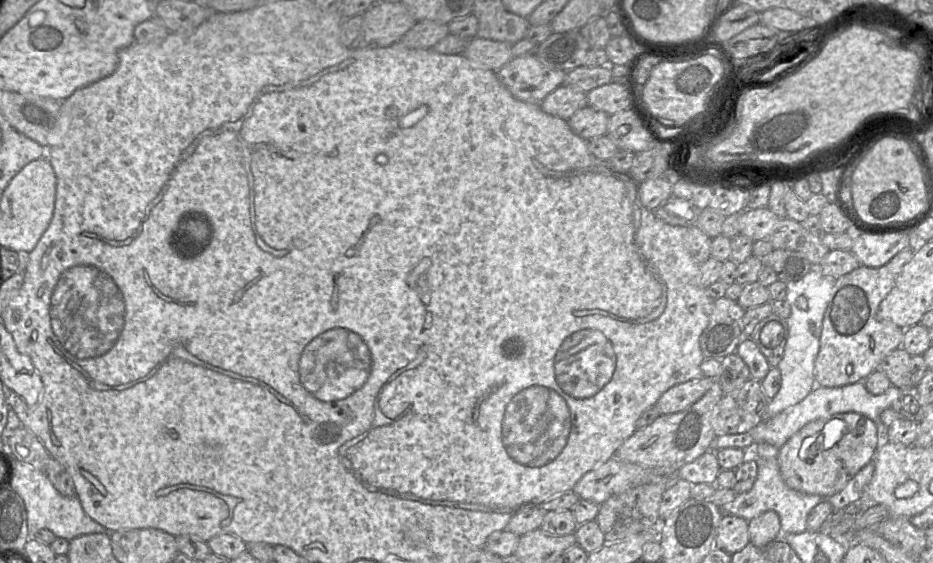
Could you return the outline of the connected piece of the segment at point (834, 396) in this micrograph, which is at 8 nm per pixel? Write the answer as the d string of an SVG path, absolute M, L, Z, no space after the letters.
M859 381L841 387L815 386L815 388L798 404L791 406L773 418L762 420L757 426L749 431L755 443L768 443L781 448L796 432L806 424L827 418L829 416L855 412L870 418L876 425L882 439L887 440L887 427L880 419L880 415L886 408L891 408L894 400L901 397L904 392L898 387L891 385L883 394L871 394L864 382Z

